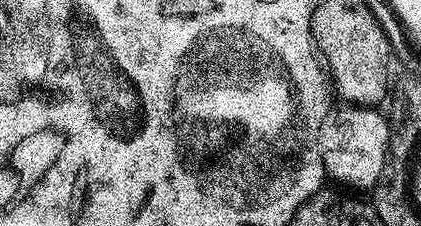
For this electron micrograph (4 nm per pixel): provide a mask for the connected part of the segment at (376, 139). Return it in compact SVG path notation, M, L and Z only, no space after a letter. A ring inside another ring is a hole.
M340 107L344 109L340 109L337 111L332 111L329 112L327 122L322 130L322 136L319 138L318 144L320 147L320 154L322 155L322 159L324 160L324 172L327 174L329 178L332 177L336 181L341 181L342 184L344 185L349 185L344 186L347 187L349 190L352 191L360 191L356 189L365 189L365 191L371 190L373 186L377 184L385 176L384 173L384 156L387 155L388 153L388 145L390 145L390 139L386 135L386 117L383 112L379 108L376 107Z

